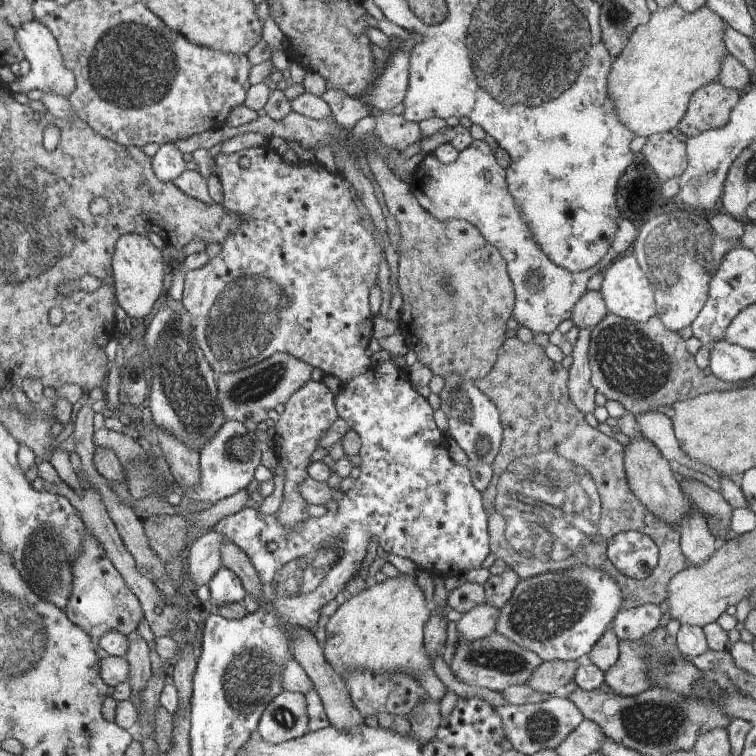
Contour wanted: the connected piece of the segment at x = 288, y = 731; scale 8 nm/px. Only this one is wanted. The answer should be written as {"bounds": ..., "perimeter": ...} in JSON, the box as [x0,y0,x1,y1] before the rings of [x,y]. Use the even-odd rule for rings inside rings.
{"bounds":[256,693,309,745],"perimeter":[[[280,693],[264,710],[256,736],[273,745],[302,737],[309,730],[306,697],[302,693]]]}

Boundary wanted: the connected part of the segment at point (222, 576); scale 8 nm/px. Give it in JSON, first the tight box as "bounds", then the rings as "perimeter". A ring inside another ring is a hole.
{"bounds":[207,567,246,611],"perimeter":[[[228,567],[221,568],[219,572],[212,577],[212,580],[207,586],[209,586],[211,592],[208,605],[212,605],[211,607],[213,607],[214,611],[217,606],[223,604],[231,602],[240,603],[240,600],[246,596],[239,575]]]}

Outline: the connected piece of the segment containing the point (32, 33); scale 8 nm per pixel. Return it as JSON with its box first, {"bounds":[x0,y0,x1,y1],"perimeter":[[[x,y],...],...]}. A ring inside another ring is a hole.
{"bounds":[16,20,77,97],"perimeter":[[[38,20],[31,21],[17,31],[16,38],[30,65],[28,74],[18,79],[22,90],[25,92],[42,90],[44,93],[70,97],[76,88],[77,80],[74,72],[65,65],[64,54],[61,53],[58,39],[51,33],[51,30],[48,30],[48,27]]]}

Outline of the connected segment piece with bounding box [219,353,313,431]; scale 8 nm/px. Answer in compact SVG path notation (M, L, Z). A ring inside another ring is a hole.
M288 353L273 354L256 366L246 367L235 373L226 373L219 378L220 402L229 421L244 423L248 430L255 431L268 417L268 412L286 401L311 380L313 366L304 359Z

